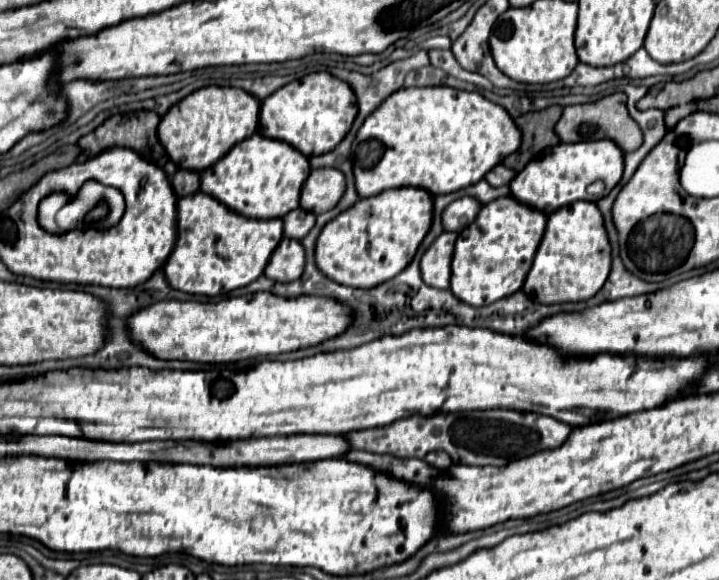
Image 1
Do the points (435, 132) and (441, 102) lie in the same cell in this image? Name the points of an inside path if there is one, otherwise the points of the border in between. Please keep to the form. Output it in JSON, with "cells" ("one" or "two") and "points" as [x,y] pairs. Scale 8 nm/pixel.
{"cells":"one","points":[[444,114]]}

